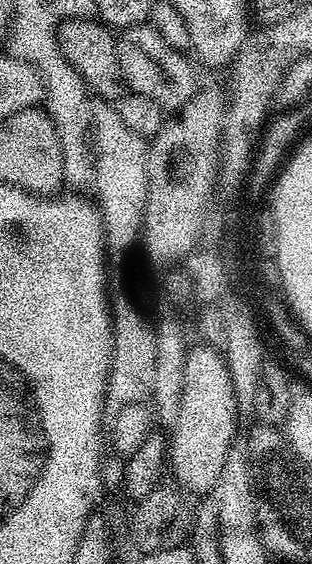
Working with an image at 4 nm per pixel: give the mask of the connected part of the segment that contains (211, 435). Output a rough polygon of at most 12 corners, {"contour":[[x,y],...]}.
{"contour":[[187,353],[168,470],[202,496],[236,442],[225,357]]}

